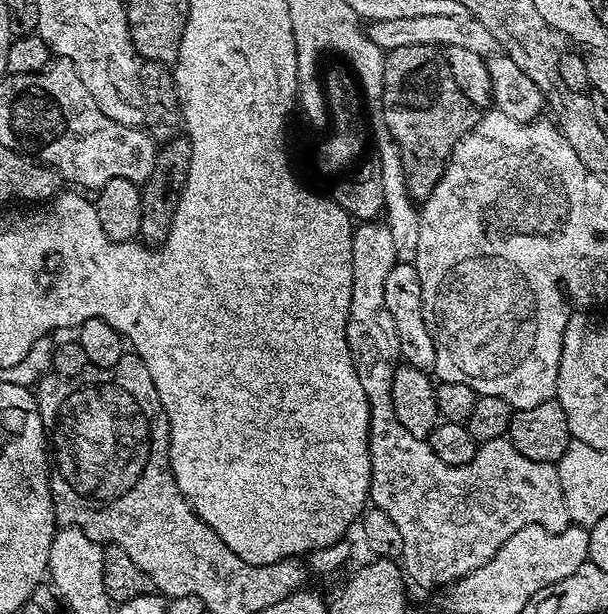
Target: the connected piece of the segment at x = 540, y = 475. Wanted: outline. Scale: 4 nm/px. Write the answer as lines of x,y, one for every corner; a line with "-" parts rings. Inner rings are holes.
372,220
359,224
355,228
352,235
352,303
350,304
348,323
346,324
345,350
350,358
351,365
356,371
356,379
360,379
360,387
364,387
364,395
368,395
368,407
370,408
370,501
373,508
384,511
388,515
388,519
392,519
392,523
396,523
401,537
404,538
404,551
400,558
400,565
404,570
405,576
411,582
414,580
416,584
423,585
426,589
434,589
437,585
449,587
464,575
476,571
476,567
484,567
484,563
488,563
488,559
492,559
492,555
496,555
496,551
500,551
500,547
504,547
504,543
508,543
508,539
512,539
512,535
516,535
516,531
520,531
520,527
539,525
548,531
559,533
567,529
572,522
568,515
568,503
564,503
564,491
560,487
557,464
549,461
528,459
528,455
520,455
520,451
516,451
516,447
512,447
510,440
506,437
501,437
500,439
481,442
476,455
472,459
472,463
461,465
460,467
452,467
448,463
440,463
440,459
436,459
429,440
410,434
401,425
400,419
396,419
396,407
392,405
392,379
394,378
394,370
400,364
402,352
400,351
400,338
396,335
396,322
388,312
388,306
384,304
384,283
388,280
388,271
392,271
392,267
397,264
399,262
395,244
392,243
392,231
386,223

